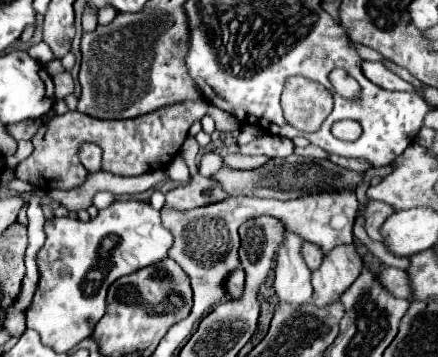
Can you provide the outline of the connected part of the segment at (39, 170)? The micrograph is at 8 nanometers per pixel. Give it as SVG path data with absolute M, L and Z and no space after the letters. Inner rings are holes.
M202 99L180 101L178 105L166 105L158 109L158 113L146 113L146 117L136 117L134 121L104 121L78 111L54 115L44 121L32 137L34 153L16 167L16 177L44 191L82 185L82 181L86 181L86 169L78 157L82 143L96 143L102 147L102 171L120 177L164 169L178 155L190 125L202 119L208 113L208 107L210 105Z

